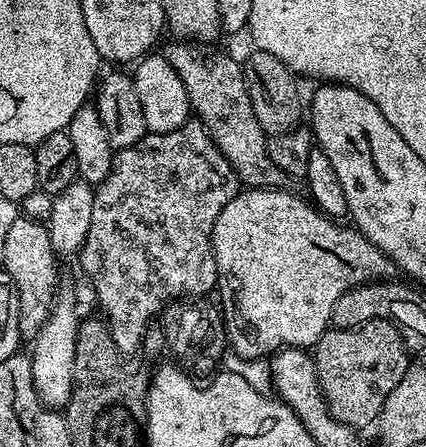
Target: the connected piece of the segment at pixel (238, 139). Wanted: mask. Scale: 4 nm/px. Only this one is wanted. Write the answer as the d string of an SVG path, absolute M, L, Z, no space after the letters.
M183 38L172 39L172 44L161 48L162 56L177 70L177 78L185 82L185 94L191 99L191 110L197 119L207 128L208 134L213 138L215 145L225 154L225 158L233 166L233 170L239 175L240 181L247 188L281 188L286 189L289 184L289 177L277 166L273 166L273 158L269 158L267 133L261 130L261 122L257 122L257 114L253 114L253 106L249 98L247 81L245 79L245 68L231 56L223 52L214 52L214 47L203 42L188 42Z

